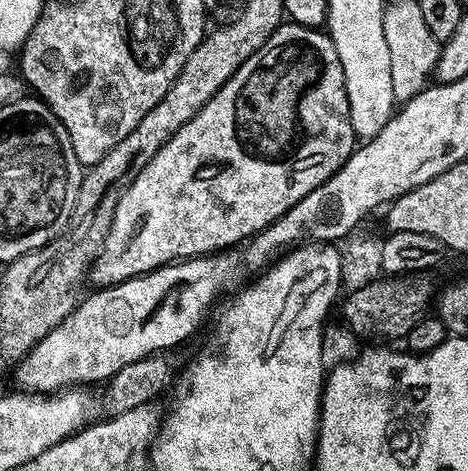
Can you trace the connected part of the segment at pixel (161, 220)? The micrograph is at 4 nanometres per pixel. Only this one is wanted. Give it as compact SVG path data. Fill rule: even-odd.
M327 50L323 54L327 58L325 78L317 84L317 88L305 98L301 106L307 132L311 134L307 138L309 144L303 146L303 150L295 160L267 162L267 144L263 144L265 148L263 160L257 160L257 152L259 152L257 148L255 148L255 160L253 160L255 132L249 132L249 130L255 130L253 124L255 108L249 108L251 106L249 100L243 102L241 92L247 82L247 76L259 64L259 58L247 58L247 62L243 62L243 66L239 66L234 76L211 98L211 102L207 102L207 106L203 106L203 110L199 110L199 114L195 114L191 122L184 124L157 151L155 158L151 158L151 162L143 165L136 176L130 180L125 193L117 203L111 230L103 242L101 253L92 266L92 283L94 280L94 285L109 288L112 284L154 272L156 268L162 268L165 264L192 260L194 256L208 256L232 249L237 246L233 244L240 245L262 232L267 226L271 226L280 216L294 208L299 201L307 198L311 190L315 190L323 182L332 178L354 152L359 138L353 132L350 117L345 120L329 120L329 118L349 116L349 110L343 110L343 112L339 110L341 92L345 84L339 54L336 50Z

